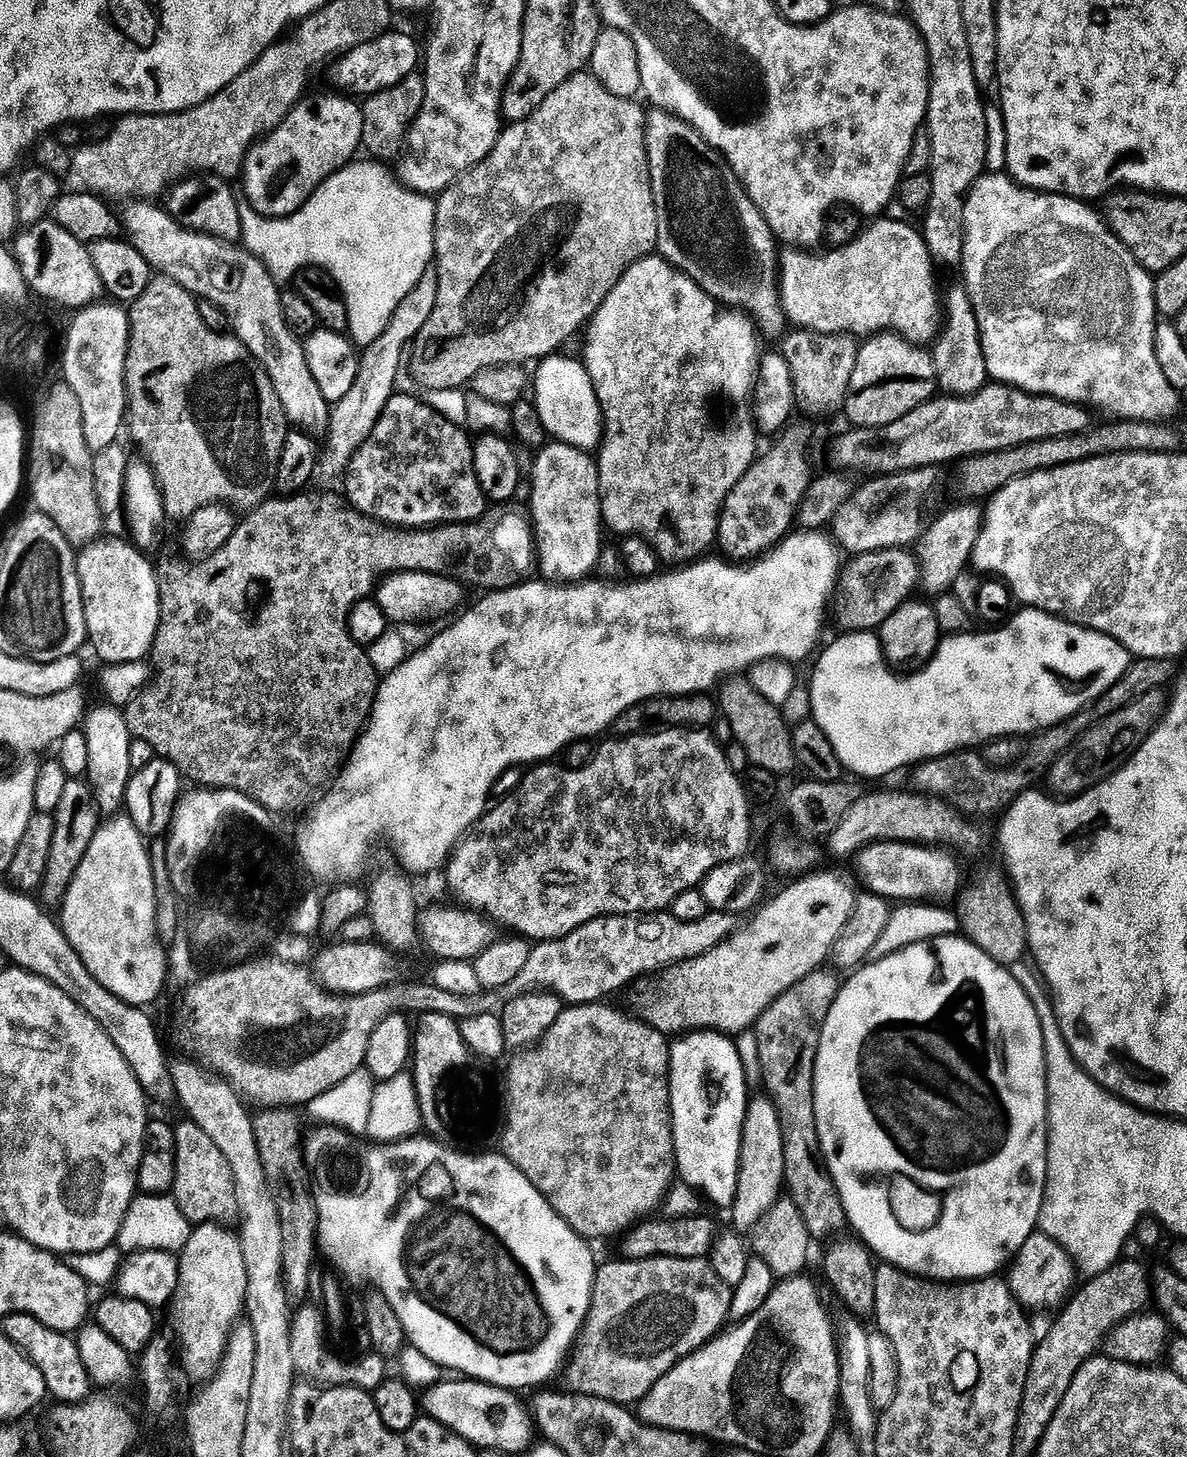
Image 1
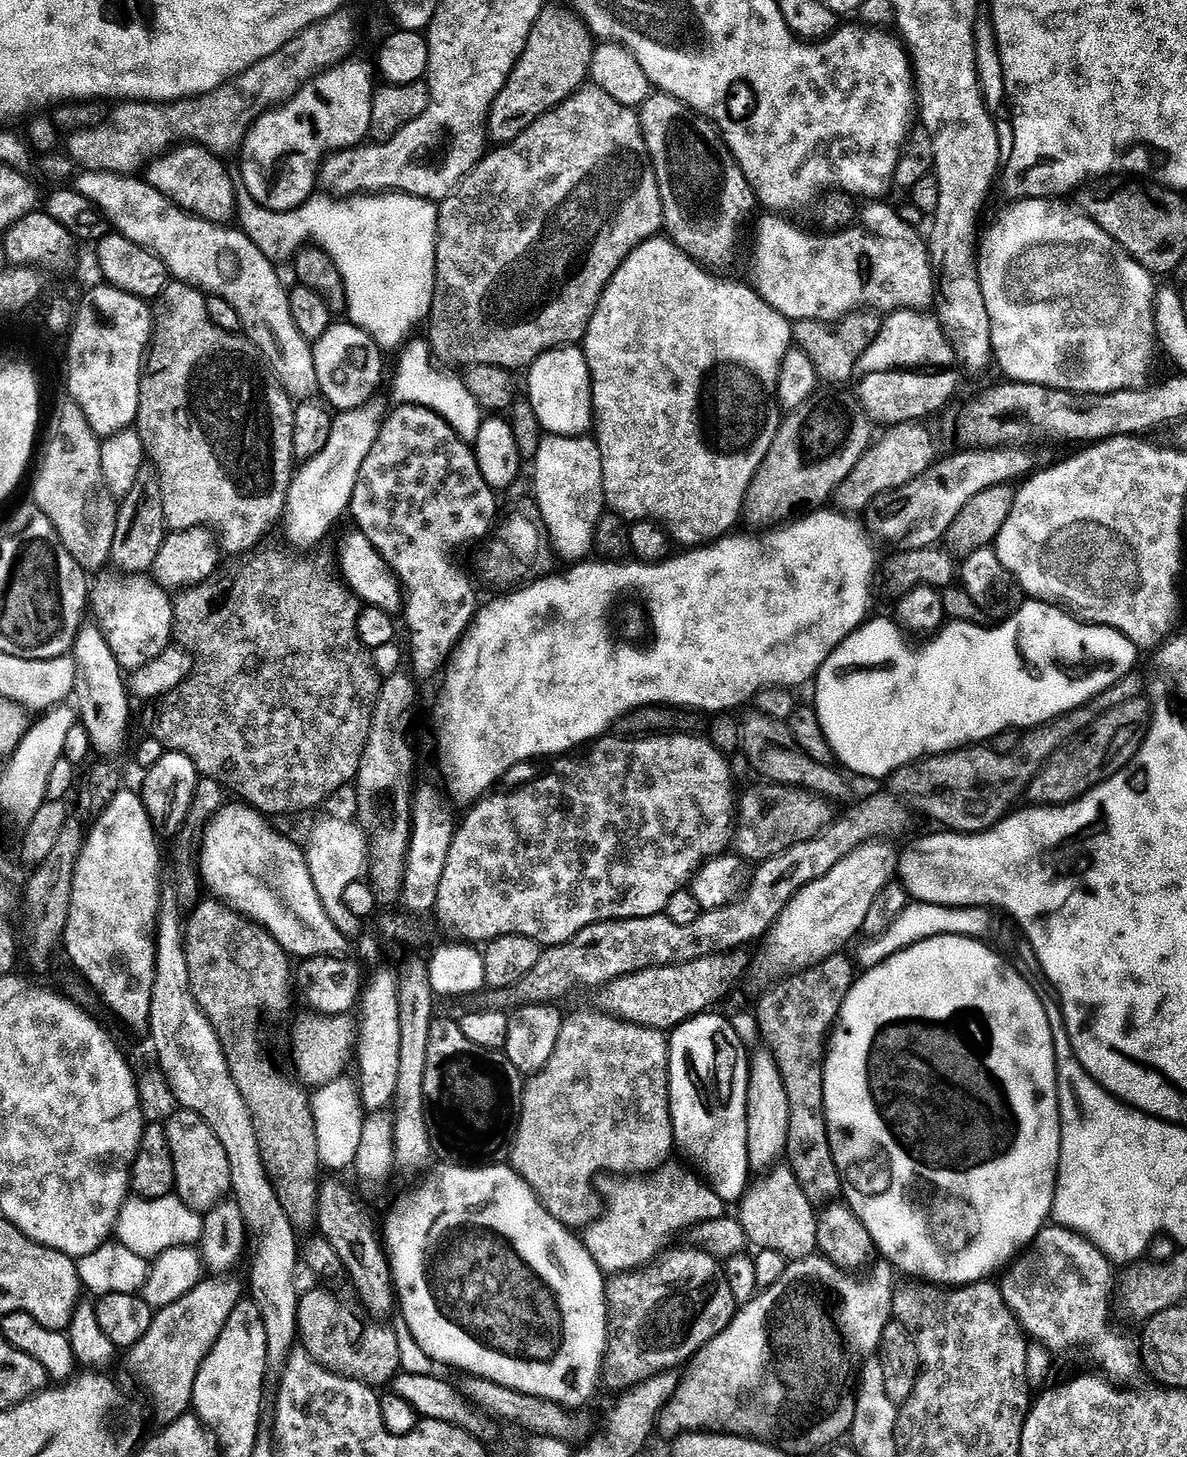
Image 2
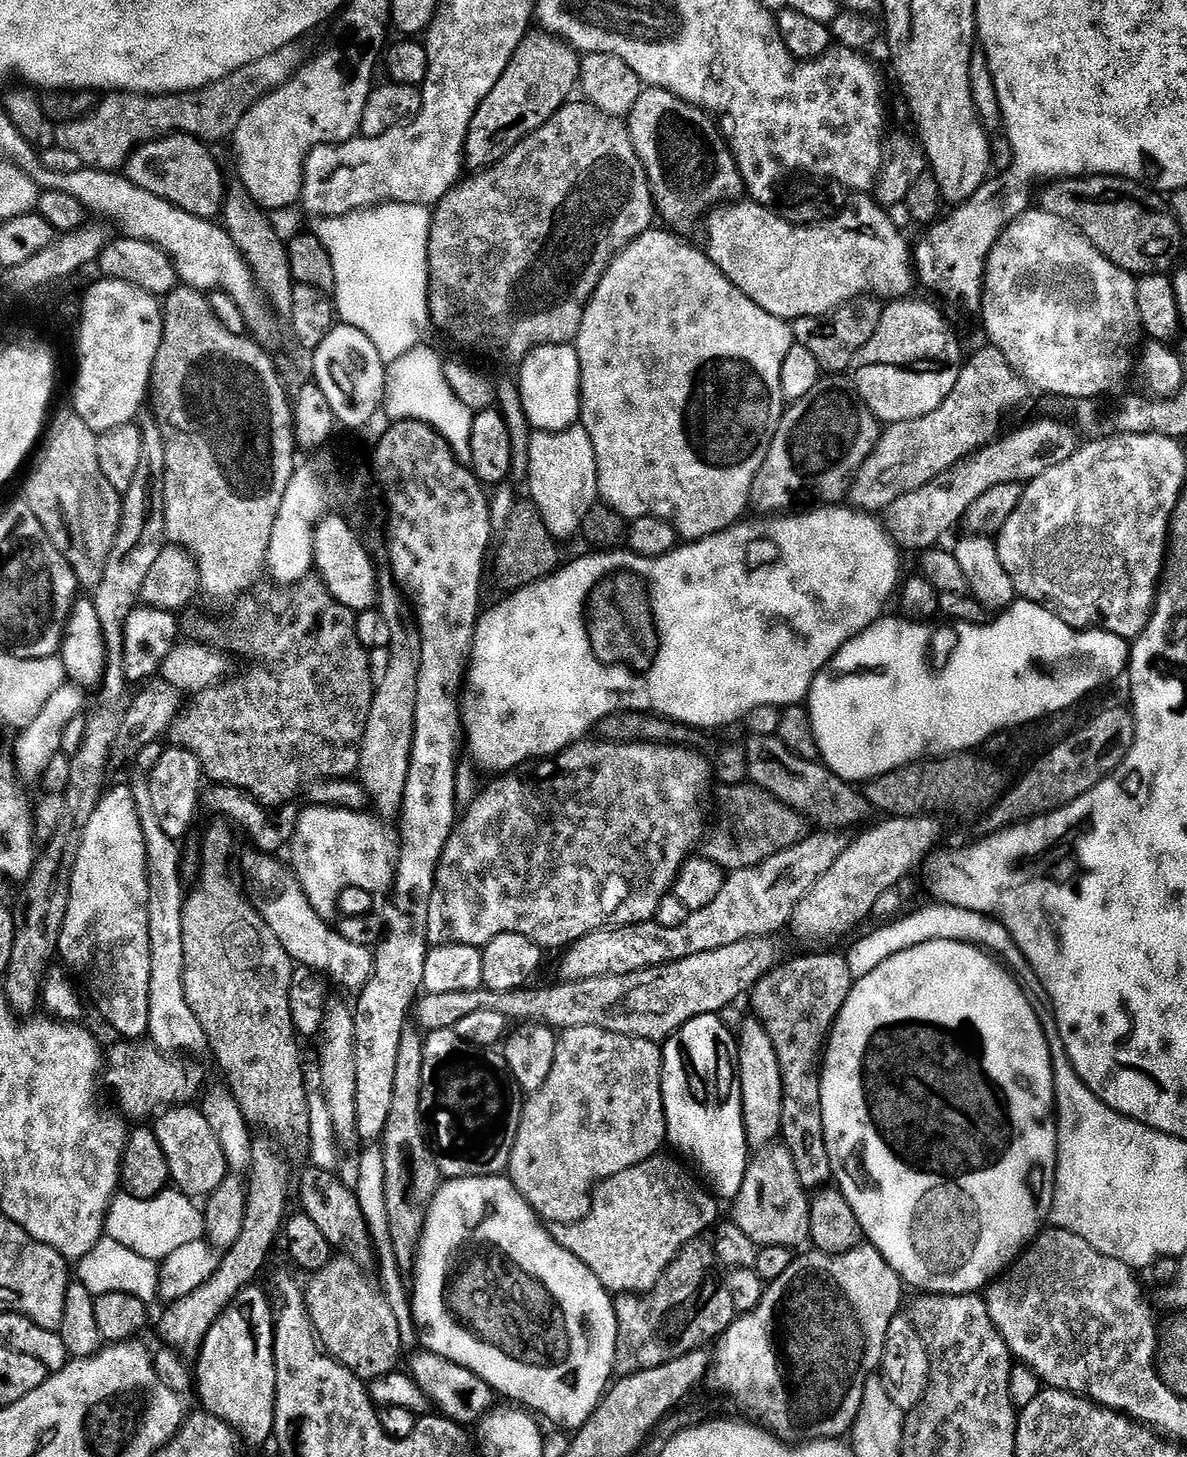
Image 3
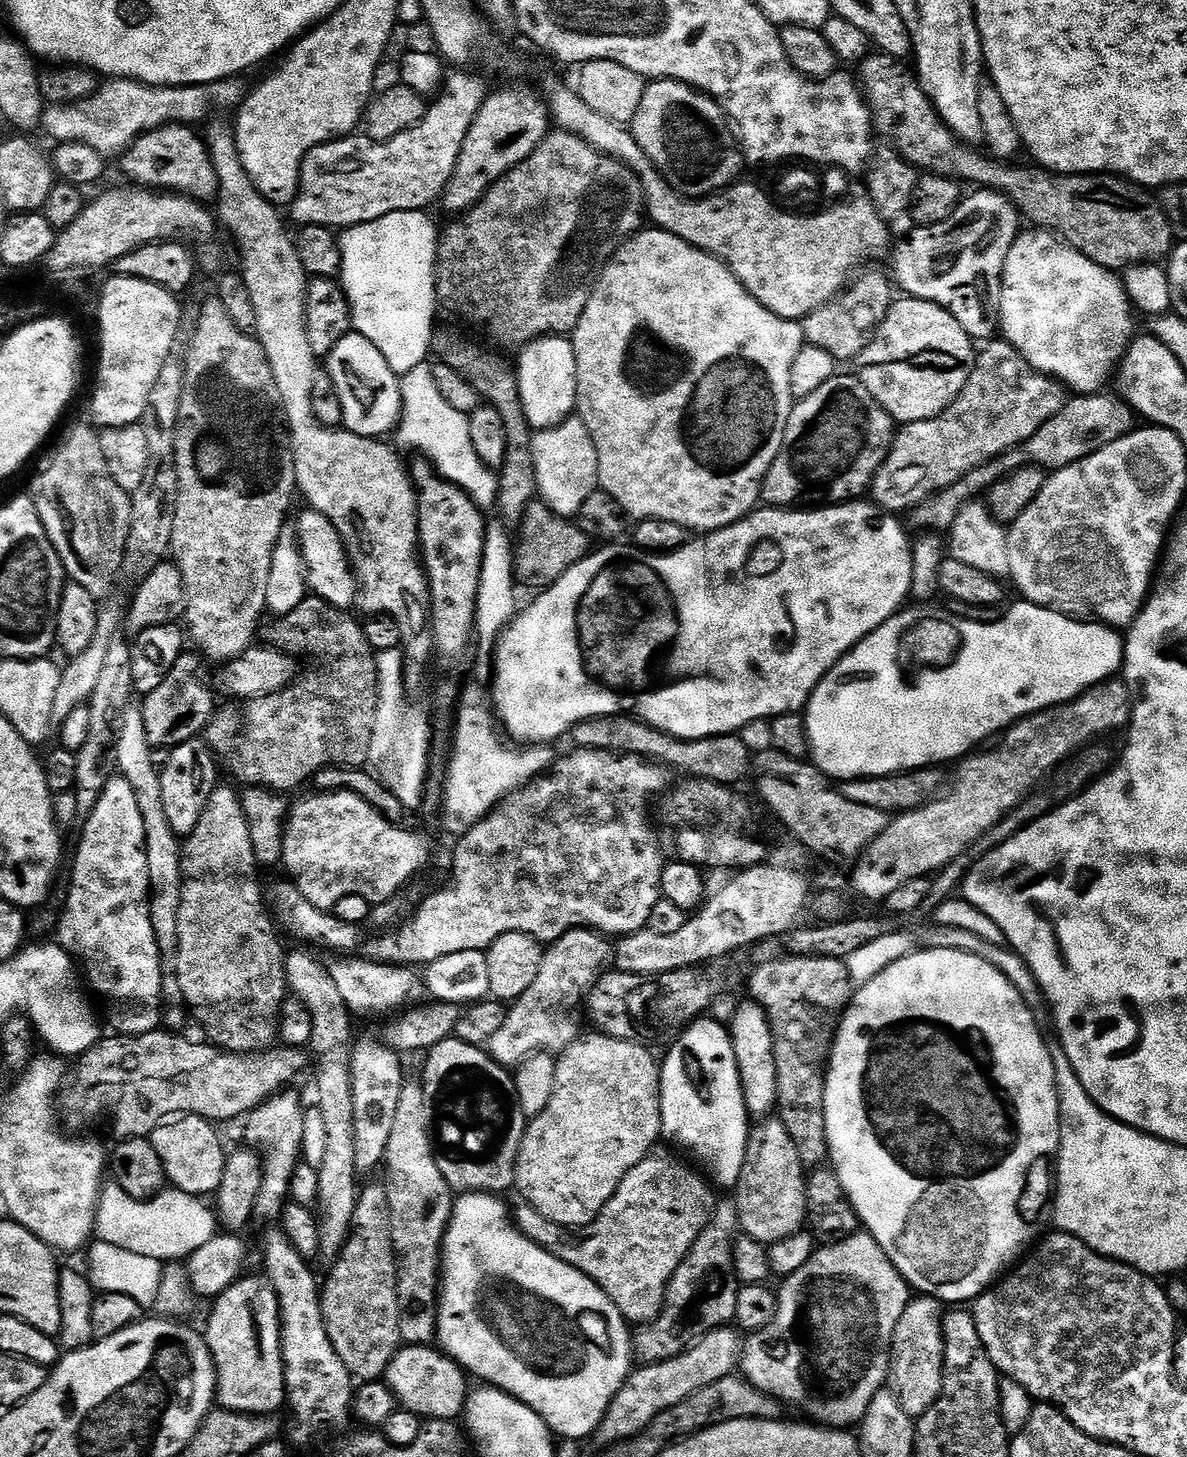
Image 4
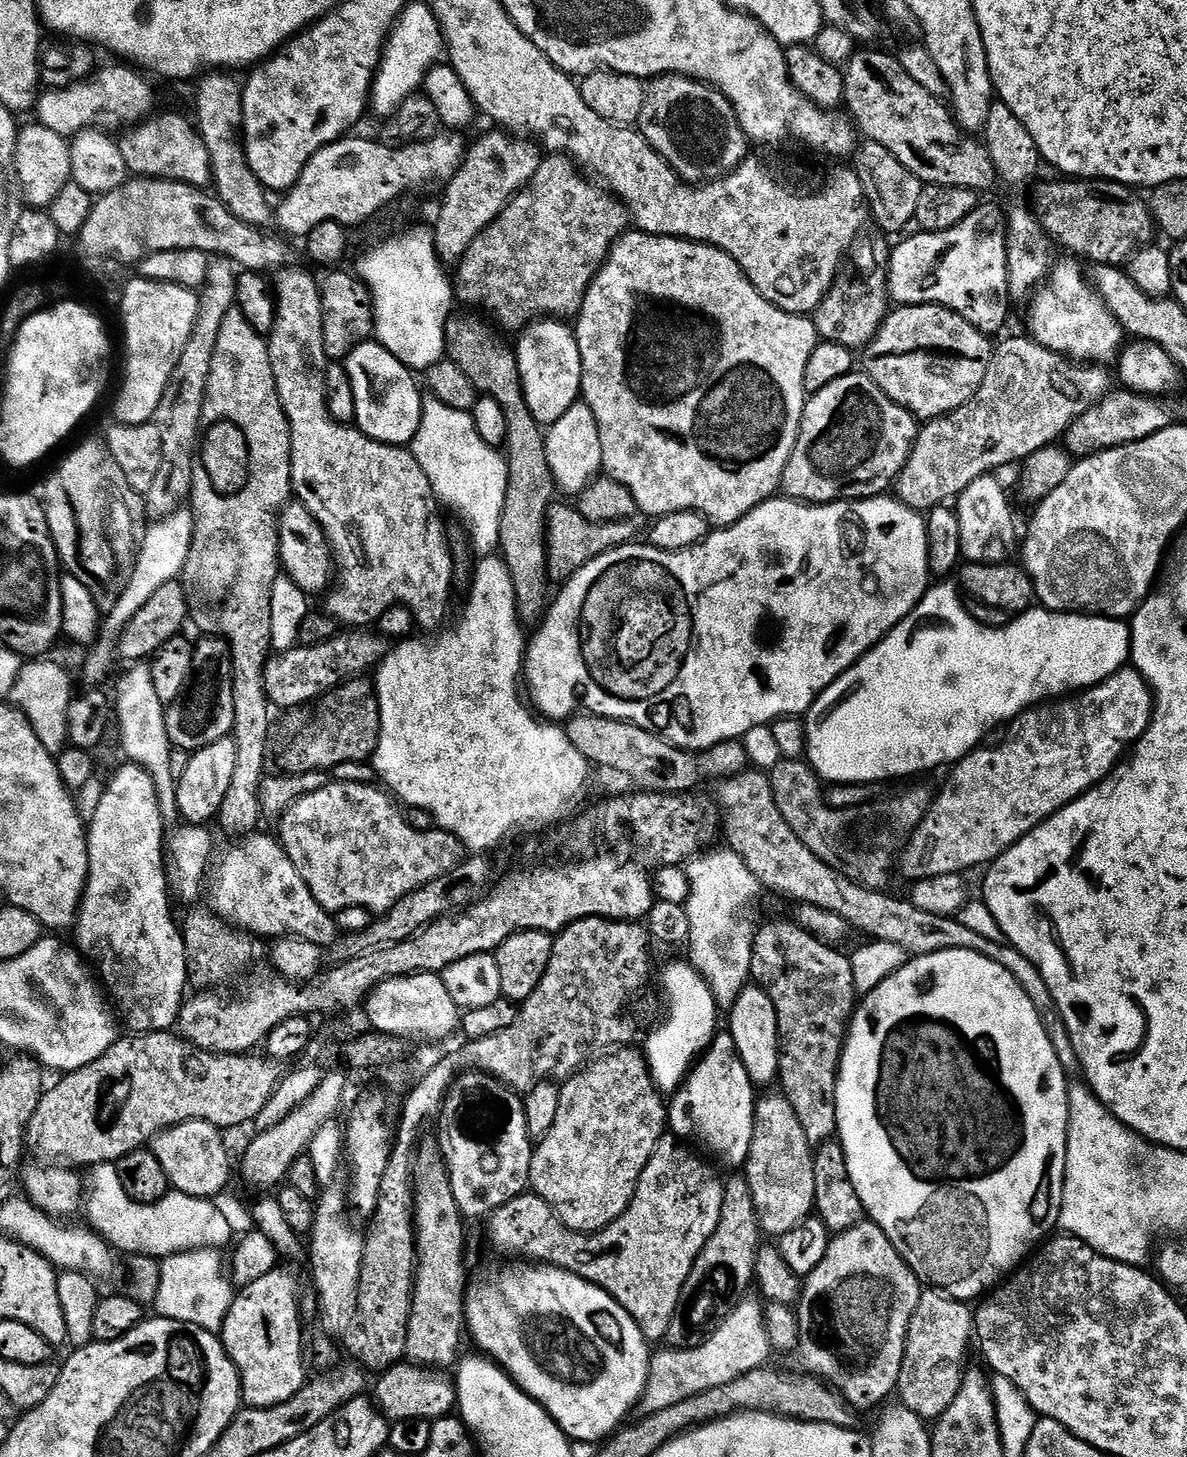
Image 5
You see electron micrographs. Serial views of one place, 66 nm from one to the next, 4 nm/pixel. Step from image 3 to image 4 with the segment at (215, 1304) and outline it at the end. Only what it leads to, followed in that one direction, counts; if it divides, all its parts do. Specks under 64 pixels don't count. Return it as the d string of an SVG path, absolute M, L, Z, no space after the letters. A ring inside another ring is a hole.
M292 1090L281 1091L265 1100L245 1121L245 1143L256 1149L261 1157L262 1177L255 1202L255 1215L258 1218L277 1219L282 1214L306 1141L306 1122L302 1116L300 1098L296 1093L288 1091Z

